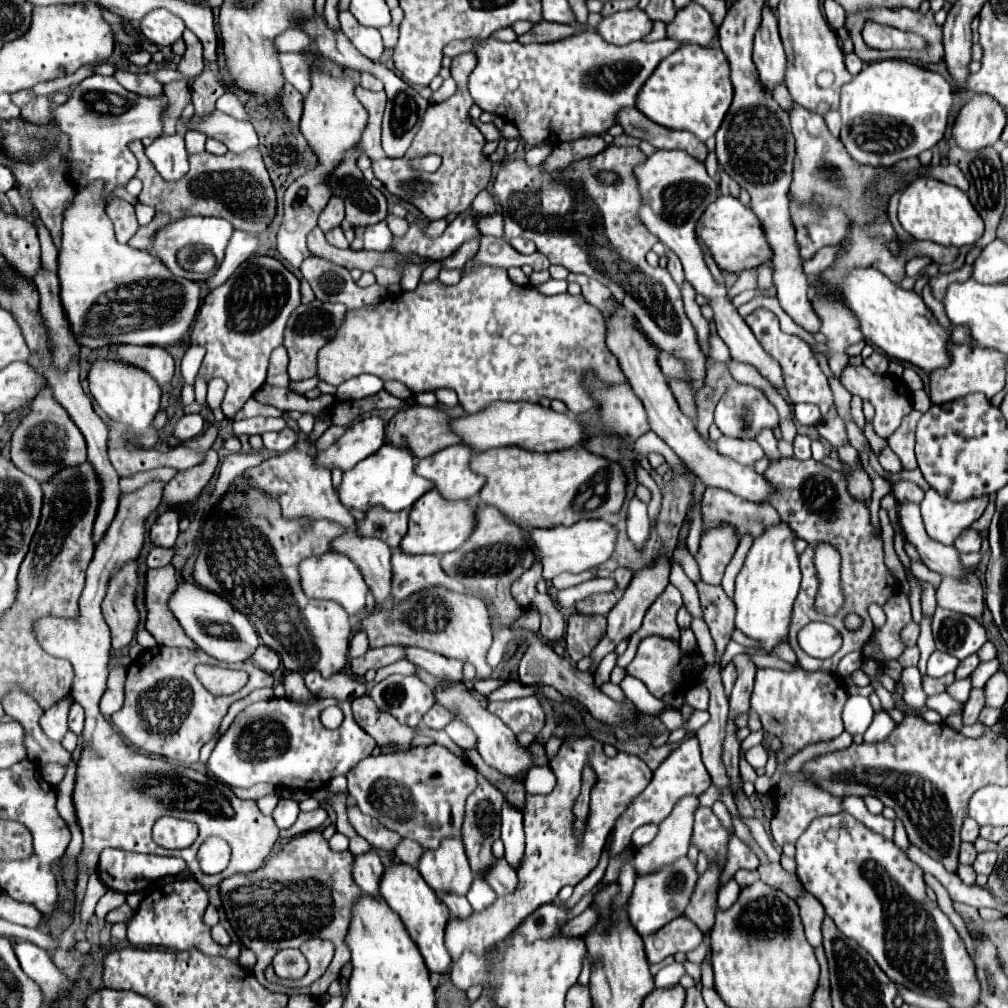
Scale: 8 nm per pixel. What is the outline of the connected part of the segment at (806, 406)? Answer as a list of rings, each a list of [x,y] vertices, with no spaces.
[[[797,403],[793,407],[795,411],[795,419],[801,423],[801,425],[811,425],[815,423],[817,419],[821,419],[821,413],[819,413],[819,407],[811,405],[811,403]]]

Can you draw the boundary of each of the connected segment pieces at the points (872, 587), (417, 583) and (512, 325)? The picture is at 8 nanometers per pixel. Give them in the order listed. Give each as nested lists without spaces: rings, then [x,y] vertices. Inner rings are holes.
[[[777,459],[771,461],[769,467],[765,469],[763,477],[769,479],[771,487],[773,487],[773,495],[769,499],[769,503],[779,511],[781,519],[791,523],[791,529],[797,533],[799,539],[805,539],[809,543],[809,547],[803,551],[803,555],[799,555],[799,563],[801,563],[801,589],[799,595],[795,599],[795,607],[791,613],[791,627],[789,627],[789,645],[793,647],[793,651],[797,653],[797,661],[803,669],[807,671],[837,671],[837,665],[841,661],[841,657],[845,657],[851,651],[859,651],[859,647],[863,647],[863,643],[869,639],[867,635],[873,633],[873,621],[867,613],[867,607],[871,603],[879,603],[885,605],[885,601],[899,589],[899,581],[889,573],[889,569],[883,563],[883,541],[881,537],[873,535],[873,527],[869,523],[869,509],[855,501],[845,485],[845,479],[839,471],[833,471],[831,467],[815,461],[815,459],[807,459],[807,461],[799,461],[799,459]],[[827,541],[831,545],[837,547],[837,551],[841,553],[841,583],[843,583],[843,593],[845,593],[845,605],[843,609],[835,615],[835,617],[823,617],[815,611],[815,595],[817,595],[817,573],[813,567],[813,543],[821,543]],[[849,613],[855,613],[861,617],[861,627],[851,631],[845,627],[845,617]],[[811,621],[827,621],[829,625],[833,625],[841,637],[843,637],[843,647],[825,661],[813,659],[809,657],[797,643],[797,633],[801,627],[805,627]]]
[[[393,549],[391,571],[391,591],[399,601],[407,599],[419,589],[433,585],[445,585],[447,589],[453,589],[457,593],[467,593],[459,581],[451,579],[441,569],[437,555],[407,555],[399,549]]]
[[[471,265],[469,267],[469,277],[463,277],[463,281],[459,281],[457,285],[443,285],[437,279],[431,283],[423,283],[419,281],[419,285],[415,287],[415,291],[401,291],[399,295],[391,295],[387,299],[381,299],[379,303],[371,305],[371,307],[363,307],[363,309],[349,309],[347,311],[347,319],[343,321],[343,327],[339,327],[339,333],[333,335],[331,343],[325,343],[319,349],[317,355],[317,375],[319,379],[323,379],[329,385],[341,385],[343,381],[357,377],[361,373],[371,373],[377,375],[383,381],[401,381],[405,383],[413,393],[419,391],[435,391],[441,387],[453,389],[459,395],[459,403],[465,409],[465,413],[477,413],[483,407],[487,407],[493,401],[529,401],[529,403],[539,403],[541,397],[547,399],[559,399],[567,405],[567,409],[571,413],[587,413],[591,409],[595,409],[595,401],[583,391],[581,387],[581,379],[583,379],[583,371],[591,365],[595,365],[595,373],[599,379],[607,381],[607,383],[617,383],[623,381],[623,371],[615,359],[613,353],[609,353],[605,341],[603,341],[603,331],[605,331],[605,319],[603,315],[591,307],[591,303],[587,303],[583,299],[583,295],[569,295],[569,293],[559,293],[559,295],[539,295],[539,291],[535,291],[533,285],[515,285],[509,277],[505,269],[499,267],[477,267]]]

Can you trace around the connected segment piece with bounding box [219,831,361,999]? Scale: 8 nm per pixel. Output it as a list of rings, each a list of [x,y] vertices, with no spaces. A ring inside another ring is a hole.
[[[309,831],[291,839],[279,853],[273,853],[265,867],[253,873],[235,873],[219,883],[225,915],[241,943],[257,955],[253,973],[263,987],[289,995],[291,989],[265,981],[263,971],[267,963],[271,963],[273,953],[281,951],[283,947],[299,947],[303,941],[315,937],[331,941],[335,945],[335,957],[325,975],[313,985],[305,987],[303,993],[317,999],[327,991],[331,981],[339,977],[341,967],[349,963],[349,949],[343,939],[349,929],[351,901],[361,895],[351,877],[351,865],[353,853],[335,853],[329,849],[321,831]]]

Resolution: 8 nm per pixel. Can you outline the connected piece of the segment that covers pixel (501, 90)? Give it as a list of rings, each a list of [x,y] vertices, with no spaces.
[[[583,31],[555,43],[533,45],[523,45],[519,41],[503,43],[497,39],[453,41],[447,45],[447,55],[455,57],[463,51],[471,51],[477,43],[477,65],[475,71],[471,71],[467,83],[469,93],[483,111],[503,117],[519,129],[525,151],[539,143],[563,143],[587,135],[601,135],[611,125],[615,125],[615,111],[621,111],[623,107],[635,107],[635,95],[639,93],[639,87],[643,87],[643,83],[667,55],[681,47],[681,43],[675,43],[673,39],[661,39],[655,43],[635,41],[621,47],[607,43],[597,31]]]

